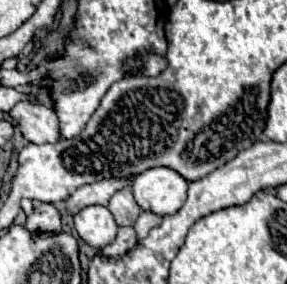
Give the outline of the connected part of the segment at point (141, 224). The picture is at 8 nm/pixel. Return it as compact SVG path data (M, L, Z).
M143 211L143 213L139 215L139 219L135 221L135 231L137 231L137 237L139 237L139 239L145 239L145 237L149 235L149 231L161 223L161 219L163 219L163 217L161 217L161 215L157 215L157 213Z

